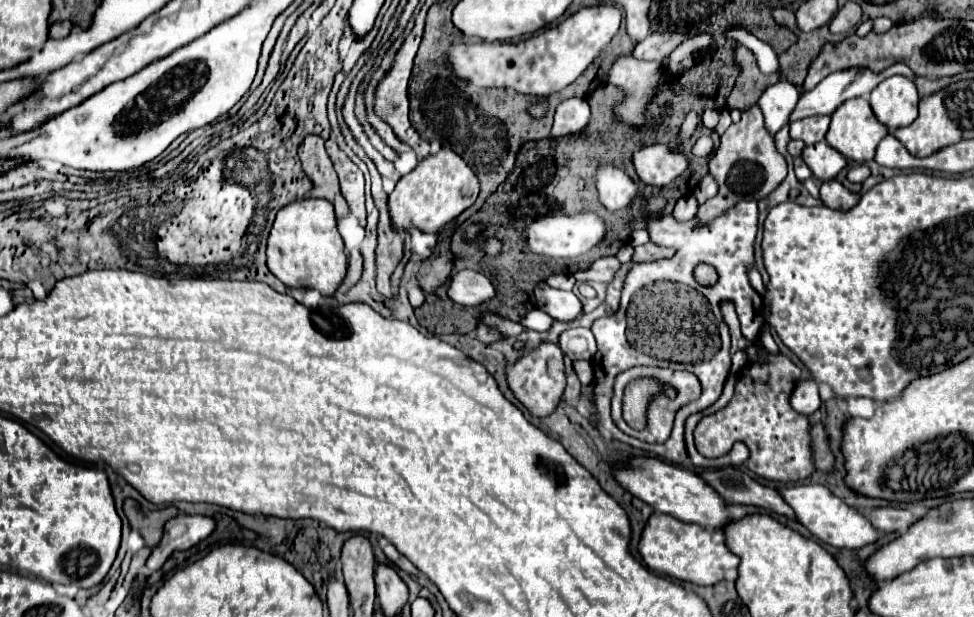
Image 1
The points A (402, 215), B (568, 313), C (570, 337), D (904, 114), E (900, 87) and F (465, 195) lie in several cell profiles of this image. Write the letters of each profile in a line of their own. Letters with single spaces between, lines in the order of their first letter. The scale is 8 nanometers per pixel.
A F
B
C
D E

